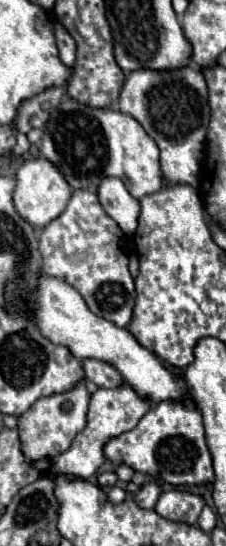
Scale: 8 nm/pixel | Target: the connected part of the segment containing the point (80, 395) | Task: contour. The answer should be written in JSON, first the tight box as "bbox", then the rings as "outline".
{"bbox":[17,383,89,461],"outline":[[[79,383],[73,391],[39,399],[27,413],[19,417],[19,425],[17,425],[25,457],[29,461],[53,459],[55,455],[67,451],[75,435],[85,427],[87,403],[89,403],[89,393],[85,389],[85,383]]]}

